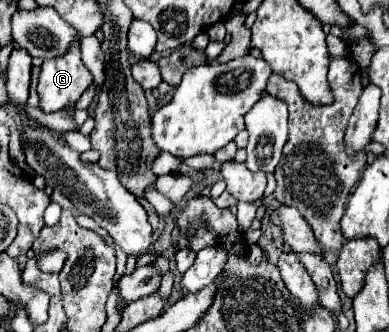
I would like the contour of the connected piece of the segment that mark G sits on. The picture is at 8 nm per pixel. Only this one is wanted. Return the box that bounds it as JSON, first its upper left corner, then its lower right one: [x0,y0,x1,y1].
[37,42,93,114]

